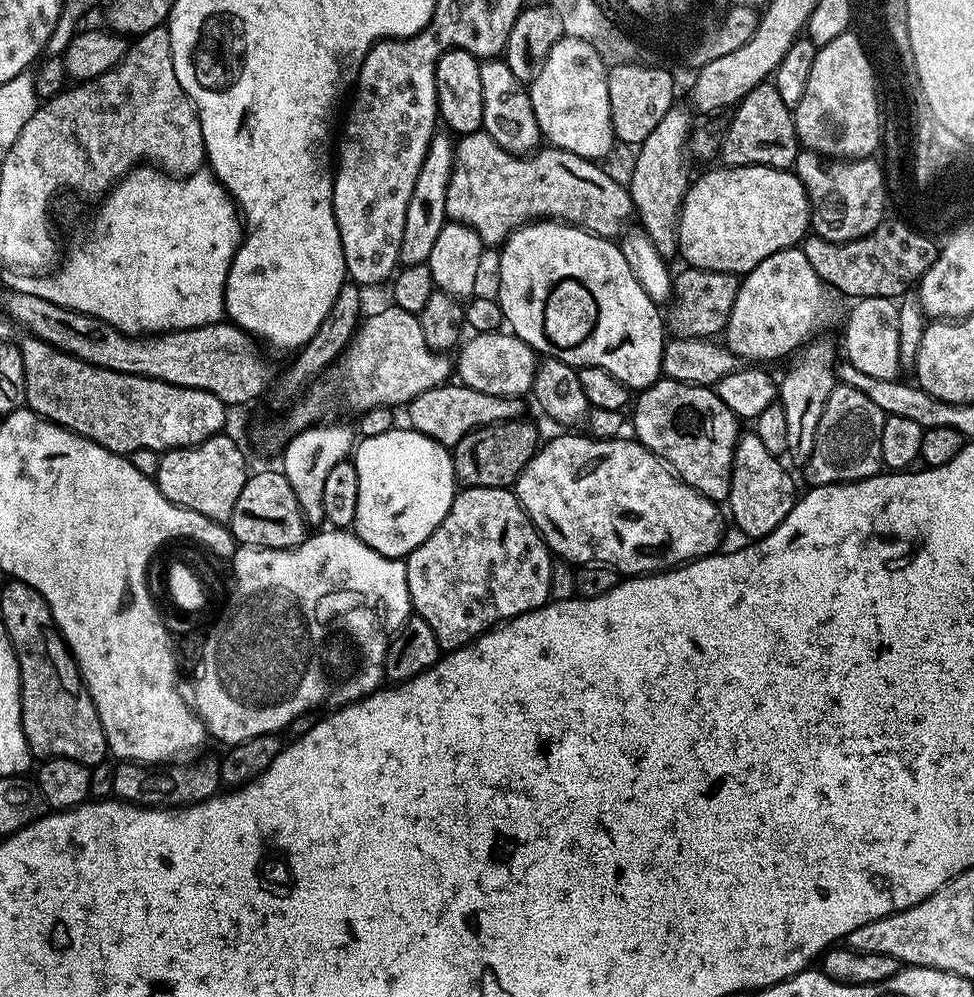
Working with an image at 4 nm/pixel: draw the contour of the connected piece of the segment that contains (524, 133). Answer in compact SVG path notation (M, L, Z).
M502 58L485 59L480 65L480 73L482 74L483 131L488 132L490 138L494 138L494 142L498 142L498 146L502 146L502 150L507 152L531 154L537 151L542 137L540 135L540 127L538 126L538 118L534 118L534 106L528 97L528 88L521 84L518 78L514 78L510 66Z

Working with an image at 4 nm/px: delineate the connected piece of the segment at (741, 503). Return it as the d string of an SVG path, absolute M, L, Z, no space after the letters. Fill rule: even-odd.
M745 431L740 439L736 441L726 507L732 511L733 522L748 535L748 538L769 536L783 522L786 514L790 514L790 510L796 505L798 491L796 492L796 484L792 481L791 474L784 469L784 462L781 457L770 454L770 450L766 450L766 445L762 443L762 438L758 438L755 431Z

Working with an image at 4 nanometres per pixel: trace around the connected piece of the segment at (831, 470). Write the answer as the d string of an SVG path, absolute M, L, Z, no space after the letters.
M837 383L824 407L822 418L818 422L818 434L814 450L806 461L808 484L848 484L851 480L865 480L881 471L882 426L884 411L862 390L852 389L850 385Z

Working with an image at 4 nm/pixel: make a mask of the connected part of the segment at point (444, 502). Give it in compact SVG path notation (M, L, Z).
M397 426L375 438L361 439L354 448L354 463L358 470L358 510L352 523L356 537L366 542L366 546L378 550L378 554L406 558L434 534L454 502L458 481L451 451L429 436L412 431L411 427Z

